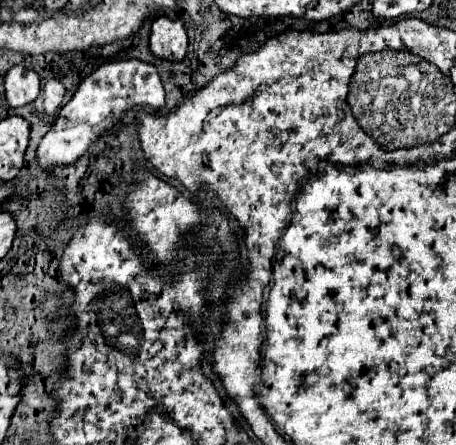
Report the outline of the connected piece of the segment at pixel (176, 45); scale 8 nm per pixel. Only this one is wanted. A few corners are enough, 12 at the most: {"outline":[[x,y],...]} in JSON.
{"outline":[[180,20],[152,22],[150,50],[180,62],[188,36]]}

